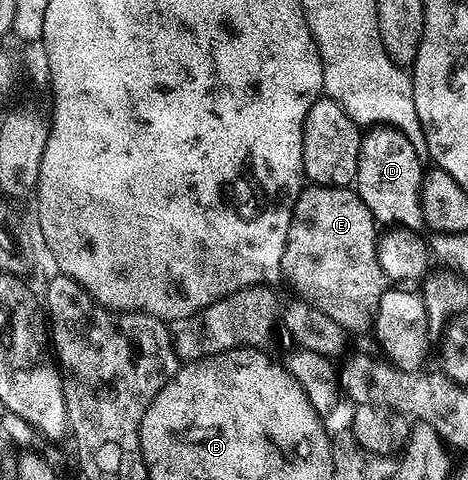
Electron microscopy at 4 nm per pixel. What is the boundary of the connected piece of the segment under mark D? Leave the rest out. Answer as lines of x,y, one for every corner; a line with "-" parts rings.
374,125
362,134
355,190
367,209
371,209
378,224
400,225
410,229
422,226
422,178
423,161
415,157
415,148
402,131
394,127

